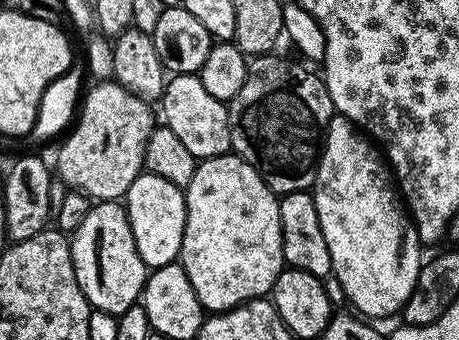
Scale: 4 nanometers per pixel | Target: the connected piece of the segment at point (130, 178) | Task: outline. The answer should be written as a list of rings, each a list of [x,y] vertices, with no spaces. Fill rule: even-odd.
[[[98,80],[93,86],[89,94],[84,94],[75,124],[68,130],[69,138],[57,153],[55,173],[70,190],[83,193],[94,202],[115,201],[124,198],[143,171],[145,144],[155,122],[150,102],[136,97],[116,81]]]

